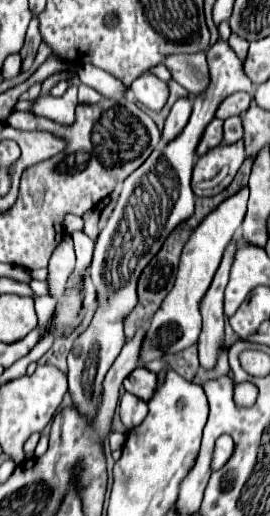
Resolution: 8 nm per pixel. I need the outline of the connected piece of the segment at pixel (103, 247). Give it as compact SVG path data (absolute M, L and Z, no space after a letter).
M217 39L217 43L205 53L211 71L211 85L203 95L195 97L187 127L173 141L155 149L149 159L125 179L119 201L97 239L91 269L91 277L97 277L97 311L89 327L75 339L67 357L69 391L73 395L73 403L85 415L95 413L101 381L125 345L125 317L137 307L137 281L145 265L149 265L149 261L159 253L165 237L169 237L169 233L173 233L181 221L187 221L193 215L195 193L191 189L191 173L197 161L197 145L205 125L215 119L215 113L225 97L237 91L249 93L253 85L249 77L245 77L243 61L227 41Z

